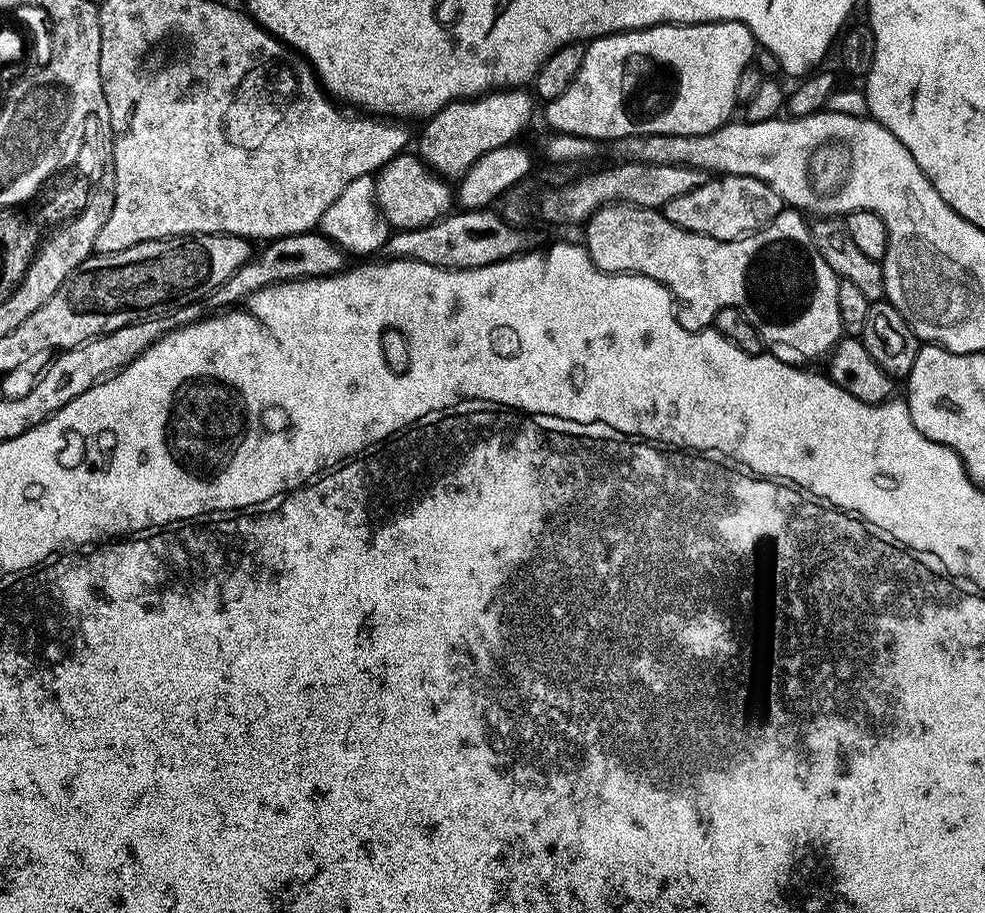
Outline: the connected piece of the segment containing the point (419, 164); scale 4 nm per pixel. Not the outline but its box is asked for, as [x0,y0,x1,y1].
[375,154,458,233]

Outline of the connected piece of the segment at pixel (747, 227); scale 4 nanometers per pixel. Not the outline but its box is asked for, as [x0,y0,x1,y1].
[664,176,785,242]

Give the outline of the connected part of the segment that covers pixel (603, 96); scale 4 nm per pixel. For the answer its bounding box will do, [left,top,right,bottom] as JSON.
[548,24,758,140]

